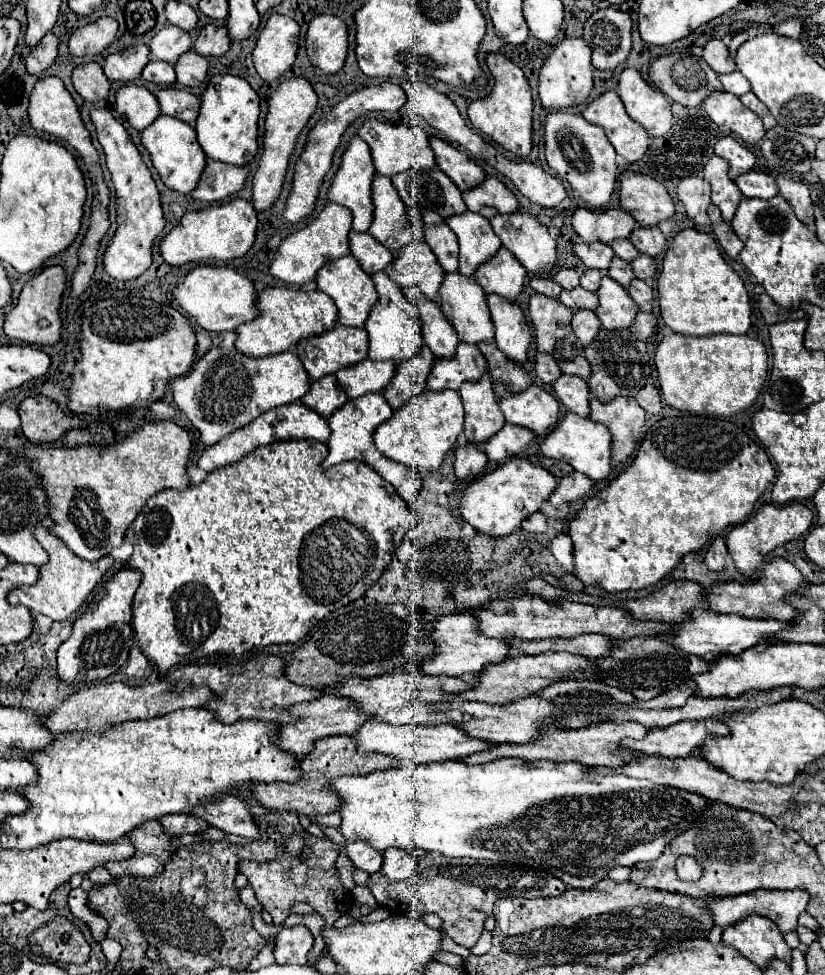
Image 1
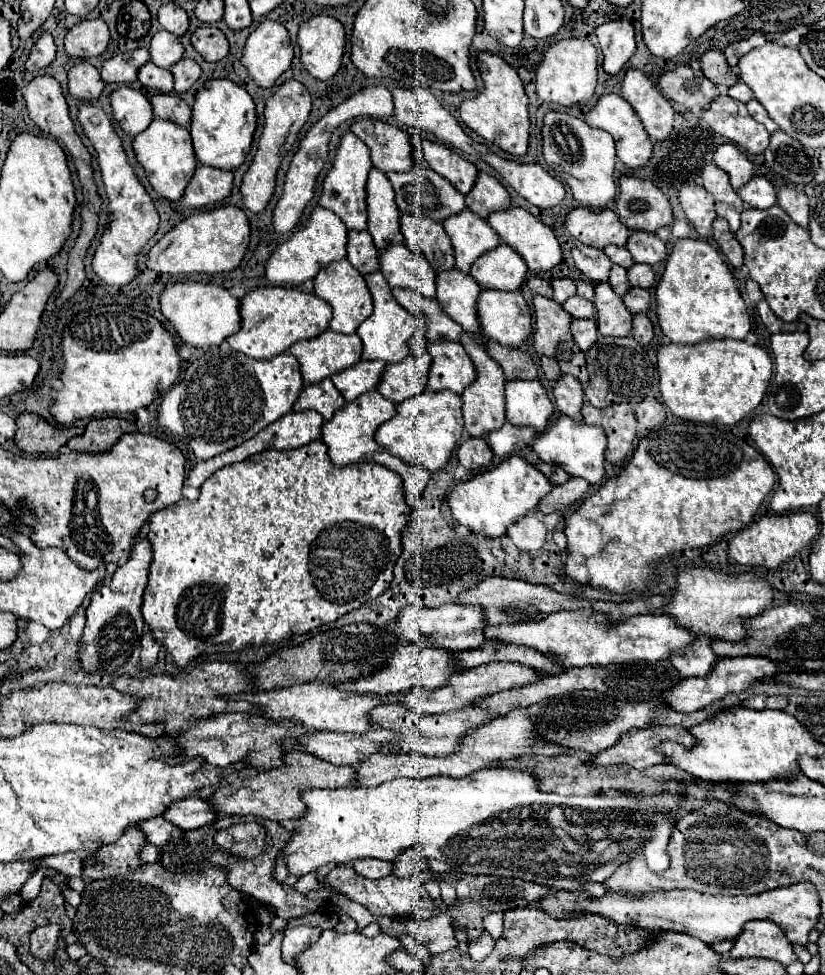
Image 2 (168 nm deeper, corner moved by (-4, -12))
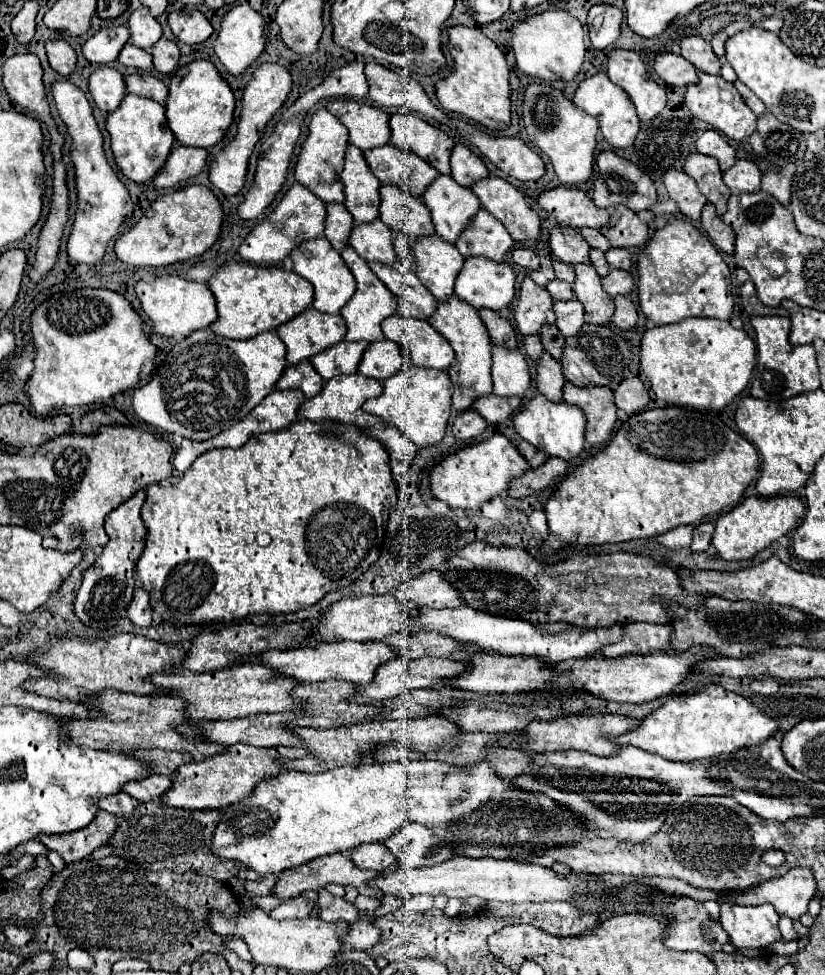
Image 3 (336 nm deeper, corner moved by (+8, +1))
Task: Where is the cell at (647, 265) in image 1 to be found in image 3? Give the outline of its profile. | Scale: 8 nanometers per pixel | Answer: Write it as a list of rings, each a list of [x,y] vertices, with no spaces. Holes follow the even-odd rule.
[[[611,248],[605,256],[607,256],[607,262],[611,264],[611,268],[631,270],[631,266],[633,266],[633,256],[631,256],[629,250],[623,250],[623,248]]]

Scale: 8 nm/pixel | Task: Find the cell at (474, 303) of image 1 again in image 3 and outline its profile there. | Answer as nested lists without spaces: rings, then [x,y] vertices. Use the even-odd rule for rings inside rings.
[[[399,234],[395,238],[395,246],[397,250],[411,250],[421,284],[425,284],[439,302],[447,302],[453,296],[453,284],[465,262],[453,244],[441,240],[439,236],[413,240]]]

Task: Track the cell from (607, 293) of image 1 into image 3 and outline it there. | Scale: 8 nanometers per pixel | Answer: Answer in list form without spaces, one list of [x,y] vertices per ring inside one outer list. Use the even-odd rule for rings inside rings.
[[[575,266],[575,274],[577,274],[577,278],[573,282],[573,292],[575,292],[577,300],[585,306],[585,322],[589,322],[589,324],[609,324],[611,316],[615,312],[615,304],[613,304],[613,298],[603,290],[599,274],[593,270],[593,266]]]

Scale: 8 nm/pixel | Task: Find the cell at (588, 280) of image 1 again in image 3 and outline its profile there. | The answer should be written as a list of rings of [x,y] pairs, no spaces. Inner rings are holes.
[[[555,260],[553,262],[553,270],[555,270],[555,274],[557,274],[559,280],[569,282],[569,284],[575,282],[575,268],[573,268],[573,264],[565,264],[561,260]]]

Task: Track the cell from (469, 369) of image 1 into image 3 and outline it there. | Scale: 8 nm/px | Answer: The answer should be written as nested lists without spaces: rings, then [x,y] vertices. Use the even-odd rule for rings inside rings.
[[[393,314],[383,322],[383,334],[387,340],[407,346],[413,364],[419,368],[447,370],[455,360],[451,344],[427,320]]]

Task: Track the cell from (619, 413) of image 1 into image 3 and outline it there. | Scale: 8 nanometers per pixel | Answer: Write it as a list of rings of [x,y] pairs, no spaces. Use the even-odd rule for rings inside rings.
[[[565,384],[563,400],[579,406],[587,416],[585,438],[589,444],[605,444],[617,422],[617,406],[613,402],[613,390],[605,386],[585,386]]]

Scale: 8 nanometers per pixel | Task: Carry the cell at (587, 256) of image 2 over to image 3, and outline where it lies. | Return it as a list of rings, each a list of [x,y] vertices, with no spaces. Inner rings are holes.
[[[555,228],[551,232],[551,252],[569,264],[589,264],[589,250],[591,246],[585,242],[585,238],[581,238],[581,234],[573,228]]]

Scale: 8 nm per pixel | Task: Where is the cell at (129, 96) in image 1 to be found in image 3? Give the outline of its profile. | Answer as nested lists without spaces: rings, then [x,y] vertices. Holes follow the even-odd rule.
[[[97,68],[89,76],[89,90],[95,104],[107,114],[115,112],[127,94],[125,80],[115,68]]]

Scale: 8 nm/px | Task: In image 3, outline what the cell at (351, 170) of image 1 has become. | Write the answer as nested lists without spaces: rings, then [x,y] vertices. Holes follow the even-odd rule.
[[[317,110],[315,116],[309,122],[309,136],[303,142],[299,162],[295,166],[295,178],[299,184],[307,186],[315,196],[319,196],[325,204],[329,202],[345,202],[343,182],[339,178],[343,164],[345,164],[345,152],[349,146],[349,130],[339,122],[337,116],[333,116],[329,110]]]

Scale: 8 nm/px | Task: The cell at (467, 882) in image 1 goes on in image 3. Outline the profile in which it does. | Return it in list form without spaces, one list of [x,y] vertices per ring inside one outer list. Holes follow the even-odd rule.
[[[331,854],[331,856],[321,856],[321,858],[315,858],[311,862],[305,862],[301,866],[295,866],[293,870],[285,870],[279,874],[279,882],[275,884],[275,894],[283,900],[289,900],[289,898],[295,898],[299,896],[301,892],[305,890],[321,890],[325,888],[325,884],[341,884],[341,886],[353,886],[359,894],[363,896],[371,896],[371,898],[379,898],[381,892],[371,886],[371,882],[375,882],[377,878],[385,876],[387,872],[375,872],[375,870],[361,870],[357,868],[345,854]]]

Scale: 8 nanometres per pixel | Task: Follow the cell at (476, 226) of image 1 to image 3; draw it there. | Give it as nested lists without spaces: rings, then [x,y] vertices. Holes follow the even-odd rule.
[[[439,176],[437,182],[425,190],[423,202],[431,212],[437,234],[451,244],[457,242],[477,210],[481,210],[477,196],[469,188],[457,186],[451,176]]]

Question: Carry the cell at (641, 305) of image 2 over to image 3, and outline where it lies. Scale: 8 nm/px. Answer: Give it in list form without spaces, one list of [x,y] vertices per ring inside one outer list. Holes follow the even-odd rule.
[[[611,270],[605,278],[603,278],[603,288],[607,294],[611,294],[613,298],[619,294],[629,294],[633,290],[633,274],[625,272],[625,270]]]

